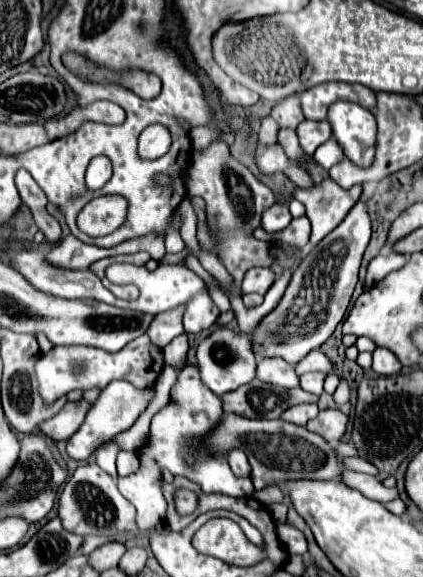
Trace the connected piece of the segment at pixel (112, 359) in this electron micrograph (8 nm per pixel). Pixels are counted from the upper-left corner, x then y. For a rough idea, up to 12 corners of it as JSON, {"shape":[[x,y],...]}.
{"shape":[[146,335],[118,353],[54,347],[38,359],[44,401],[114,379],[146,389],[164,367]]}

